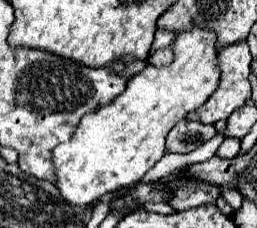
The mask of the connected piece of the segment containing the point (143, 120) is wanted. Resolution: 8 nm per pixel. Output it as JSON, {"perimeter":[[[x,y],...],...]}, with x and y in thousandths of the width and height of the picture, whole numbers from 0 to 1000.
{"perimeter":[[[786,127],[693,145],[677,171],[677,276],[669,285],[638,303],[568,285],[560,311],[529,320],[498,355],[490,399],[467,408],[428,461],[319,513],[280,610],[257,627],[233,627],[202,662],[202,715],[218,732],[218,820],[233,829],[233,855],[249,864],[249,882],[265,882],[265,899],[327,908],[342,890],[366,890],[397,855],[451,838],[459,820],[537,803],[568,768],[568,750],[584,750],[607,724],[607,706],[630,697],[654,575],[700,522],[716,522],[739,487],[770,478],[848,382],[856,311],[840,294],[833,189],[840,189],[840,154],[786,136]]]}

